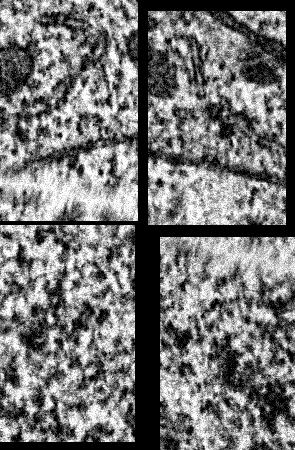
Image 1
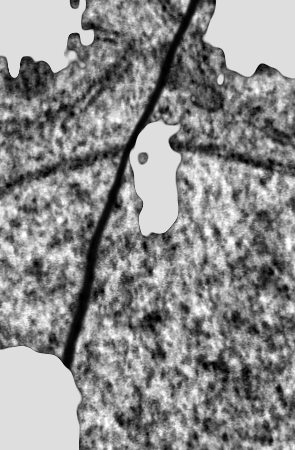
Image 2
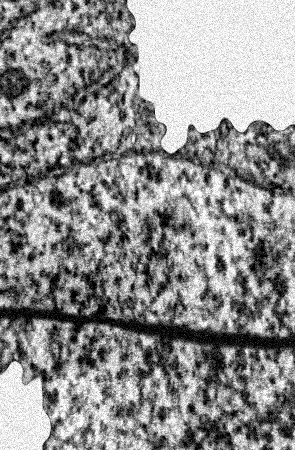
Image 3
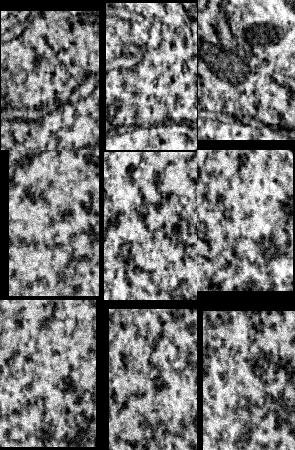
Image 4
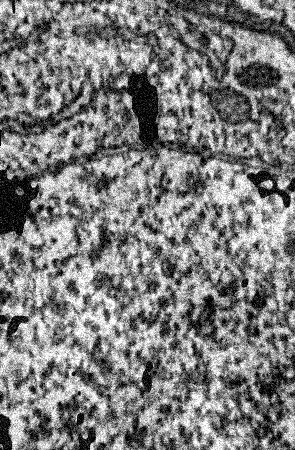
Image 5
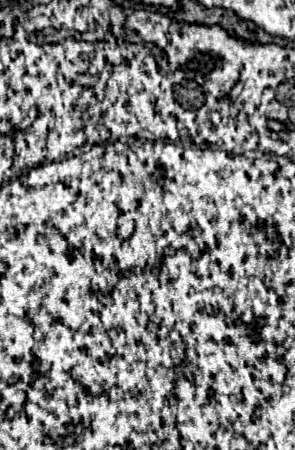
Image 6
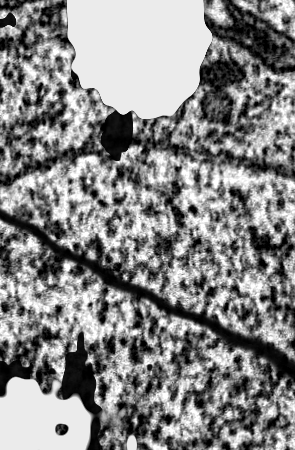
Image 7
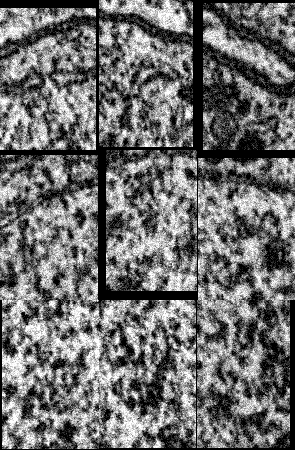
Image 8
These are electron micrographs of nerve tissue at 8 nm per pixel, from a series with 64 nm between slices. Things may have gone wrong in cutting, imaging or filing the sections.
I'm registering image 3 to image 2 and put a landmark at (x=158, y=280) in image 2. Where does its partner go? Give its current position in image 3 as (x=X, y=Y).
(x=161, y=308)

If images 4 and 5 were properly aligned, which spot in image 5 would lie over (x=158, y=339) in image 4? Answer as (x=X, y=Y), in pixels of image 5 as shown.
(x=141, y=355)

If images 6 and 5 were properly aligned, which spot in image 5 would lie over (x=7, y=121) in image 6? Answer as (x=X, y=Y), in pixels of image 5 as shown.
(x=48, y=112)

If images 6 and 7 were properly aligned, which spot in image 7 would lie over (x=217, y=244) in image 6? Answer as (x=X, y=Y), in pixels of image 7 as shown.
(x=223, y=262)

